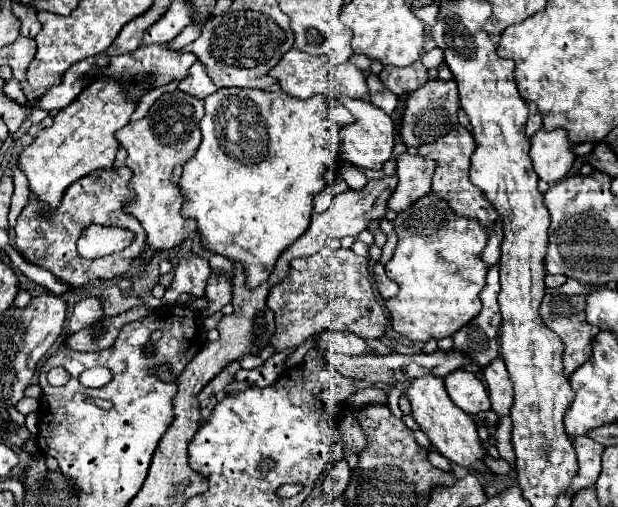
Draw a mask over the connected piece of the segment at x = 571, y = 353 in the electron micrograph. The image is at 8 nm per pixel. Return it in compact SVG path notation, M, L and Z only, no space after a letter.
M546 294L542 304L540 304L540 316L544 320L544 324L554 330L562 342L564 342L564 354L562 354L562 360L564 360L564 376L570 378L570 374L582 366L590 354L592 354L592 348L590 348L590 342L592 338L600 332L600 328L594 328L592 324L586 322L586 314L584 314L584 296L560 296L560 294Z

